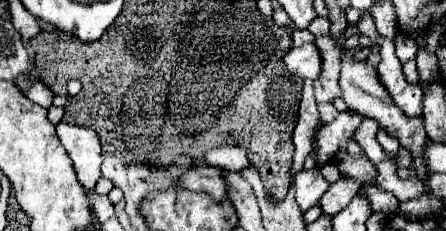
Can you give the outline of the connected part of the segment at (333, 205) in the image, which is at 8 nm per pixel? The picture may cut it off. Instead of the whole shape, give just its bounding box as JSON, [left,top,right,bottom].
[322,177,362,215]

